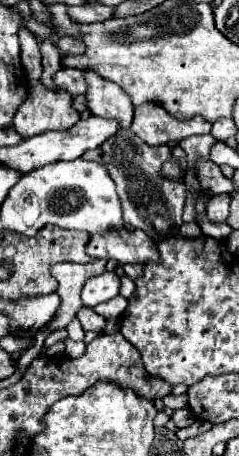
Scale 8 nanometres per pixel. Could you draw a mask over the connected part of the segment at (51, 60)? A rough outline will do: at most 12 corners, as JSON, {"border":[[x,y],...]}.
{"border":[[41,44],[41,84],[61,90],[53,82],[59,70],[59,54],[53,44]]}

